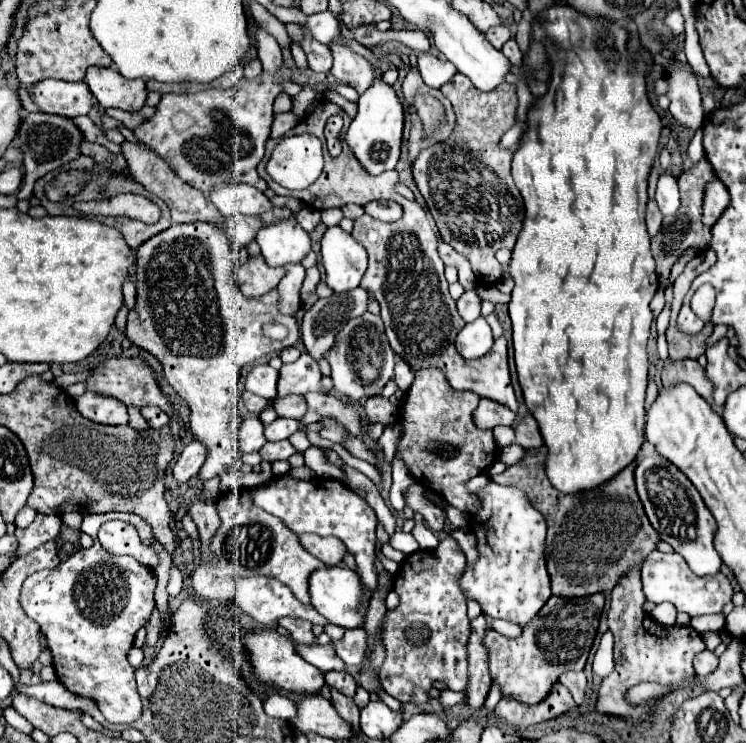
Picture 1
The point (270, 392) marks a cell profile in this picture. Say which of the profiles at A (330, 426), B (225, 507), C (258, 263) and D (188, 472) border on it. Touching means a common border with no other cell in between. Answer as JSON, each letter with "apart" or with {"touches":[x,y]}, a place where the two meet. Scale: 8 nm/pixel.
{"A":"apart","B":"apart","C":"apart","D":"apart"}

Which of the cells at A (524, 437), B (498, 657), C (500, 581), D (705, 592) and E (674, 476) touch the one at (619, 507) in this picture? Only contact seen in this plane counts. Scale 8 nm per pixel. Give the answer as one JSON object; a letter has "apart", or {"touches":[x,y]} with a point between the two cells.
{"A":{"touches":[533,447]},"B":{"touches":[578,596]},"C":{"touches":[543,518]},"D":{"touches":[646,558]},"E":{"touches":[642,504]}}

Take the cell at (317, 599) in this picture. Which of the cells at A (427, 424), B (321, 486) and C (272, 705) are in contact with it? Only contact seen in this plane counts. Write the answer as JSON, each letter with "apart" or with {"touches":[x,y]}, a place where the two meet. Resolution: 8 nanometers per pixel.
{"A":"apart","B":{"touches":[360,579]},"C":"apart"}

